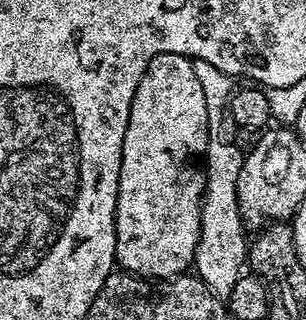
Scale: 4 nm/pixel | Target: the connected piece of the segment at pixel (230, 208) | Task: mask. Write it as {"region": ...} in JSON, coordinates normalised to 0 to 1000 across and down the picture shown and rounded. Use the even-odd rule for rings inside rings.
{"region":[[[670,184],[634,188],[631,203],[637,231],[660,259],[663,300],[676,322],[683,419],[683,453],[663,503],[670,600],[657,609],[657,741],[637,781],[631,838],[637,859],[683,900],[683,916],[735,944],[755,919],[755,894],[768,894],[807,825],[807,716],[788,688],[775,628],[781,531],[794,531],[801,475],[784,463],[784,447],[732,447],[709,438],[722,369],[739,353],[745,306],[758,300],[768,275],[758,241]]]}

